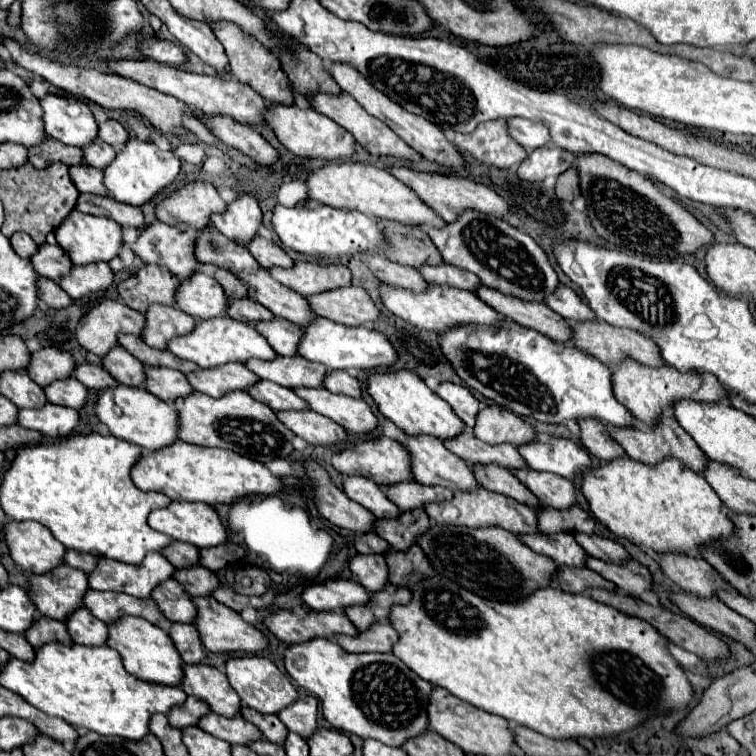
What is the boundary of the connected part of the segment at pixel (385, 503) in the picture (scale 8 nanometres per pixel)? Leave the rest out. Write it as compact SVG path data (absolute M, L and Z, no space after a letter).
M347 477L343 481L343 491L349 499L357 501L359 505L363 505L367 511L371 511L379 519L399 515L399 509L395 507L395 503L391 503L387 499L387 495L383 493L383 489L379 485L375 485L371 479Z

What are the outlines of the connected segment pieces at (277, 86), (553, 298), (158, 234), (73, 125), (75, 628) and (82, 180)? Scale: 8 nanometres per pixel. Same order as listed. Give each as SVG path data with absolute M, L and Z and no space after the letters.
M215 23L215 27L211 27L211 29L213 29L215 37L221 41L221 45L225 47L225 53L229 57L231 75L235 75L241 83L249 83L263 99L267 99L271 103L283 103L283 105L293 103L291 85L273 51L267 51L267 47L263 47L257 39L251 39L251 35L243 35L243 31L239 31L239 27L235 27L235 23L219 23L219 25Z
M559 285L551 295L547 295L545 303L567 321L595 319L595 313L579 299L579 295L571 287L565 287L565 285Z
M153 221L129 247L145 263L155 263L169 269L177 279L187 279L199 267L193 255L195 237L197 231L183 223L167 225L163 221Z
M47 93L39 99L45 133L65 145L85 147L97 137L97 123L89 107L73 95Z
M79 607L65 621L67 631L73 643L81 645L105 645L107 643L107 625L95 619L85 607Z
M87 163L83 165L71 165L69 175L73 185L79 189L79 193L95 193L95 195L107 195L107 189L103 185L103 171L95 169Z

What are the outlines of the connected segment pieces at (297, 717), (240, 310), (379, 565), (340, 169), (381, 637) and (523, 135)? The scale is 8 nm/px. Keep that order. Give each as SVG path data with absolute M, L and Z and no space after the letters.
M301 695L297 701L283 711L279 711L279 719L285 723L285 727L301 737L309 737L317 729L317 699L311 695Z
M235 299L235 301L229 301L227 305L227 315L231 319L237 319L237 321L243 321L243 323L257 323L257 321L269 321L273 319L275 315L265 309L261 303L253 301L253 299Z
M355 555L349 561L351 573L369 591L379 591L387 583L387 563L383 555Z
M329 163L307 175L307 195L309 199L317 199L319 203L339 207L339 209L357 209L369 217L393 219L409 225L429 225L443 227L445 221L439 219L409 187L405 187L399 179L389 175L385 169L377 169L371 163Z
M375 623L375 627L369 627L355 637L335 635L335 641L349 653L389 653L395 645L395 639L399 639L399 635L389 623Z
M523 117L509 119L509 133L513 135L515 141L519 141L529 151L551 143L551 133L547 131L547 127L543 127L543 123L535 123Z

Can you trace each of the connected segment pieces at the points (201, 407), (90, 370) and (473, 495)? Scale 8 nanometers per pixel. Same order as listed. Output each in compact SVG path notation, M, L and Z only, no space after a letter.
M193 391L187 397L175 399L173 405L179 415L179 439L185 443L231 449L259 463L269 463L273 457L289 457L293 453L293 445L289 443L293 433L277 419L273 409L255 401L245 391L231 391L219 399Z
M91 363L77 365L73 369L73 377L79 379L87 389L95 389L95 391L101 391L107 387L117 387L117 381L103 367L91 365Z
M477 487L475 491L455 491L453 499L449 503L429 503L423 507L427 511L427 515L435 521L435 523L453 523L453 525L465 525L465 527L489 527L489 525L497 525L503 527L515 535L521 533L537 533L537 515L535 509L521 505L519 501L507 497L507 495L499 495L495 491L487 491L485 487Z

